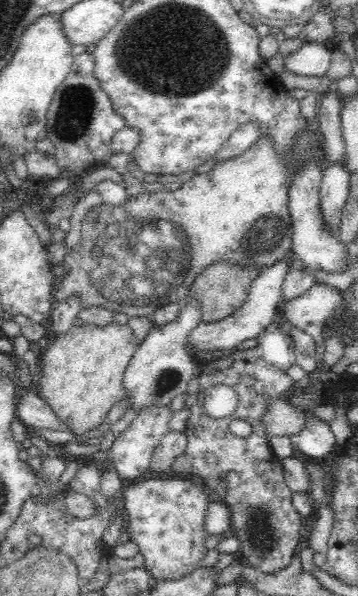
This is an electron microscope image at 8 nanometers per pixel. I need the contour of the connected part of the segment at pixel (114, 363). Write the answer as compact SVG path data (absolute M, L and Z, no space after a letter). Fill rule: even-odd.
M112 320L104 327L84 322L82 326L73 325L66 333L58 335L42 354L34 387L37 395L52 407L74 435L84 432L90 435L107 419L110 408L125 398L124 372L139 344L128 324Z

